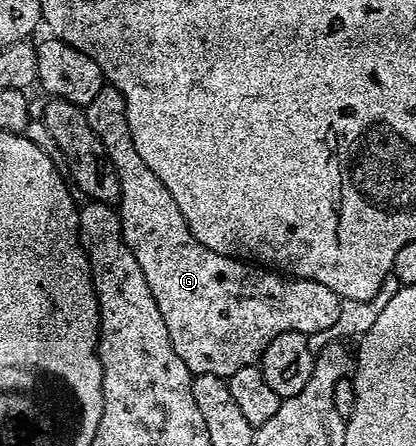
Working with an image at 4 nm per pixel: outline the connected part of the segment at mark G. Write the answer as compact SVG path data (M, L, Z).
M105 84L98 92L98 96L94 96L94 100L90 100L90 104L83 107L83 111L90 128L94 128L94 136L98 136L98 140L102 140L102 148L106 148L108 159L112 161L112 167L116 169L118 184L120 185L118 209L120 211L120 223L122 224L122 236L126 240L130 252L134 252L134 260L138 260L138 264L142 268L142 276L146 276L146 284L150 284L150 292L154 295L154 304L158 304L158 312L162 312L162 320L166 320L166 332L170 336L170 344L174 344L174 352L178 352L178 356L182 356L182 364L186 364L186 368L192 375L209 374L227 380L231 374L238 372L238 368L257 365L266 344L270 344L270 340L274 340L274 336L278 336L282 332L298 332L299 334L310 335L314 332L322 332L322 328L330 328L330 324L334 324L334 320L338 320L341 298L334 292L330 292L330 288L326 288L326 284L318 284L313 278L285 276L283 273L265 268L259 264L253 264L248 260L227 258L225 254L219 254L210 248L206 248L193 236L182 216L182 212L178 208L178 204L174 204L174 196L170 196L170 191L166 189L166 184L162 184L162 180L158 180L158 176L154 176L154 172L150 172L150 168L146 168L142 156L138 156L138 152L134 152L134 140L130 140L130 128L124 115L126 104L123 96L114 87Z

